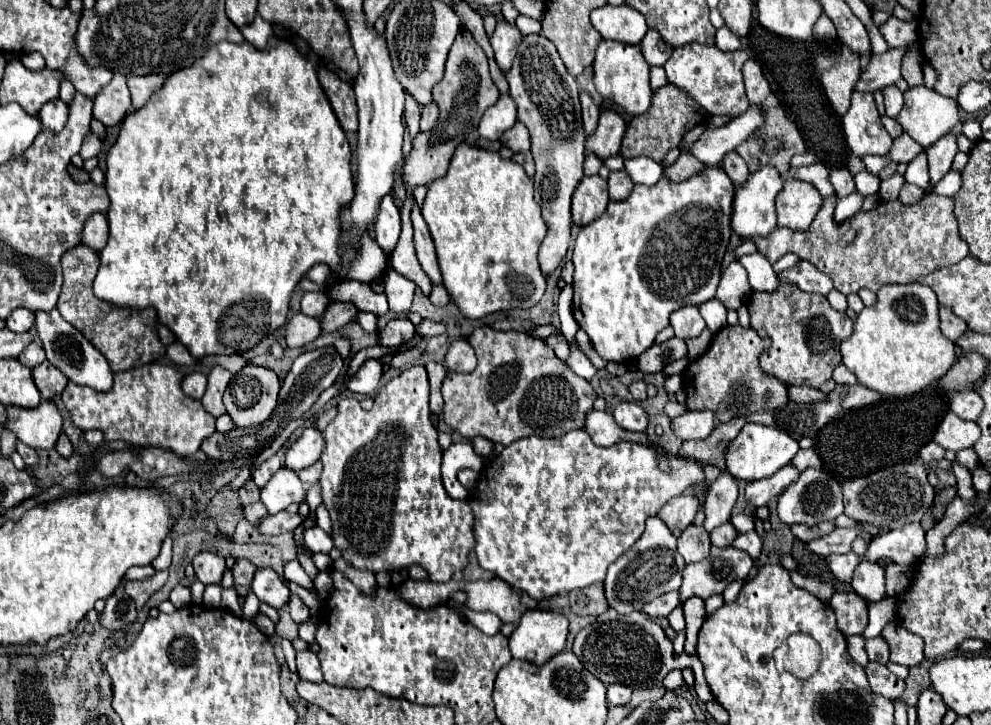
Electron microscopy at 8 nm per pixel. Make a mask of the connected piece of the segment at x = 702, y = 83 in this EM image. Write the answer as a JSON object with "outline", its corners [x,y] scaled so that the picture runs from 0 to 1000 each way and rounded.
{"outline":[[[698,58],[680,66],[678,77],[670,88],[670,97],[672,97],[674,116],[680,116],[686,124],[690,124],[700,141],[712,149],[716,160],[743,163],[751,157],[753,149],[757,146],[749,116],[749,88],[753,83],[755,83],[753,66],[743,72],[729,72],[723,63],[708,63],[704,58]]]}

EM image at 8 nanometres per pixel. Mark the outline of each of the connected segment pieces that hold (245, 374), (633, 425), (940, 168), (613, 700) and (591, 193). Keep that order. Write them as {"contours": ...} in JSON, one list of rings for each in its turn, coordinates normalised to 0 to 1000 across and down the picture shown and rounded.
{"contours":[[[[246,505],[240,516],[234,519],[230,538],[226,543],[228,571],[232,571],[238,590],[260,588],[260,585],[268,582],[272,577],[272,571],[276,568],[281,538],[283,538],[283,524],[274,510],[264,508],[264,505]]],[[[626,554],[620,563],[620,579],[636,596],[650,596],[652,585],[654,585],[654,574],[650,568],[650,563],[642,554]]],[[[963,185],[951,188],[947,196],[942,196],[942,201],[938,201],[938,207],[934,207],[940,257],[947,254],[949,246],[959,234],[965,210],[967,210],[967,204],[965,204],[965,188]]],[[[616,943],[614,946],[614,974],[632,974],[636,968],[638,952],[628,943]]],[[[605,243],[587,246],[577,273],[577,303],[581,312],[591,312],[603,303],[614,284],[612,248]]]]}

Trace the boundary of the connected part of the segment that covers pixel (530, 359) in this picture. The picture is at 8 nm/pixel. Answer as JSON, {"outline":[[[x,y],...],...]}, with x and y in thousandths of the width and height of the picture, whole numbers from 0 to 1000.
{"outline":[[[496,450],[480,452],[474,466],[478,466],[478,486],[482,491],[482,505],[474,516],[454,516],[448,524],[448,582],[464,596],[470,607],[478,607],[482,599],[492,604],[498,612],[515,615],[523,604],[543,599],[547,604],[563,604],[575,593],[591,590],[591,571],[597,566],[599,552],[603,549],[599,532],[583,521],[575,505],[571,505],[547,466],[527,461],[521,455],[498,455]]]}

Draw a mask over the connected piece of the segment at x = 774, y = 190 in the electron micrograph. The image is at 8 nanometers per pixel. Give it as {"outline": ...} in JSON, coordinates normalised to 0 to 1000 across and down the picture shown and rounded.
{"outline":[[[771,229],[765,237],[755,243],[755,251],[751,259],[743,259],[741,268],[741,309],[739,317],[747,328],[759,328],[759,326],[775,326],[781,314],[785,314],[785,301],[783,301],[783,270],[789,262],[789,246],[783,232]]]}

